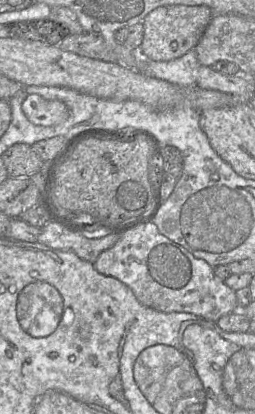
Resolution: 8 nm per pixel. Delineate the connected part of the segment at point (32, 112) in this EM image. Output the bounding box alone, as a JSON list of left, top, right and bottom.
[21,94,69,126]

